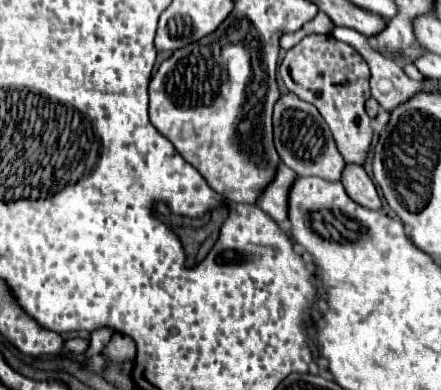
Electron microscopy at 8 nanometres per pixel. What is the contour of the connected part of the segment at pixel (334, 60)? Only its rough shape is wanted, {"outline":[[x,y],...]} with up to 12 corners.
{"outline":[[329,34],[287,52],[279,74],[319,108],[343,160],[363,166],[373,130],[369,66]]}

